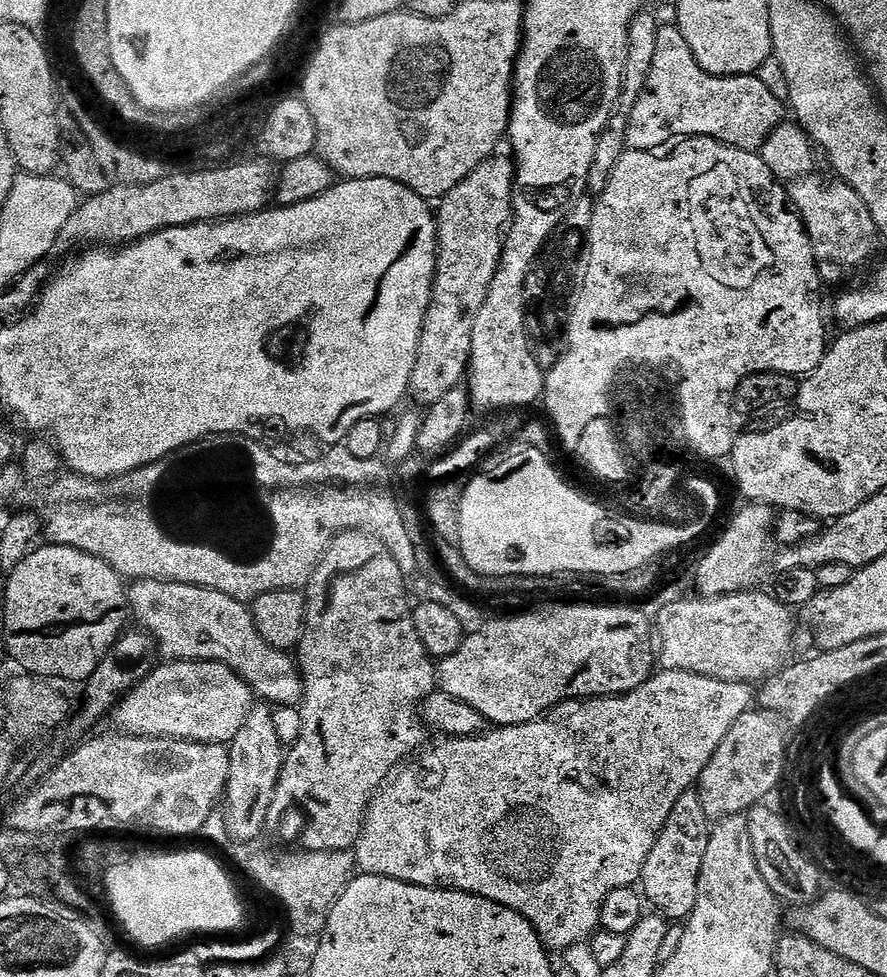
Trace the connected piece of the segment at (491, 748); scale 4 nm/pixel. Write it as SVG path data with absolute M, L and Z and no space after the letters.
M667 670L657 671L657 676L649 675L644 683L639 684L632 692L625 692L622 696L602 696L599 698L581 698L561 703L551 709L543 718L531 720L525 724L509 724L507 726L496 726L491 730L485 730L479 736L470 738L458 738L457 736L446 736L436 738L436 741L425 743L419 752L415 753L407 761L406 766L401 767L391 778L385 780L379 792L372 797L371 804L368 805L364 813L364 824L360 828L360 836L354 845L354 855L356 857L357 869L366 876L385 876L391 880L401 880L407 884L420 884L424 888L443 888L445 890L455 890L457 892L471 892L473 896L481 896L487 900L493 900L495 904L501 904L504 908L514 910L520 916L526 917L531 922L532 929L540 936L540 941L544 943L545 949L560 948L567 950L574 944L587 941L598 928L600 904L606 899L608 892L619 888L631 888L640 879L640 871L646 862L648 852L652 849L652 844L656 841L656 834L664 824L668 816L668 811L674 806L674 802L683 792L689 791L699 781L700 771L708 765L708 760L714 754L714 750L722 742L722 738L734 726L734 722L739 716L749 711L754 704L754 688L752 684L739 684L738 682L726 682L725 680L715 680L709 676L700 676L696 672L670 672Z

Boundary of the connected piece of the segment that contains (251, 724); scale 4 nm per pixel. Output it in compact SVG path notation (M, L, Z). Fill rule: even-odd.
M253 703L246 722L242 722L238 734L234 734L227 745L230 774L226 795L222 800L222 812L224 808L224 828L236 840L254 839L268 824L268 807L272 801L274 786L278 786L286 755L278 740L272 711L267 703Z

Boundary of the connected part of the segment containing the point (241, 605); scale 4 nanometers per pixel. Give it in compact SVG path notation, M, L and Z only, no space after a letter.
M137 580L128 589L135 623L156 639L165 661L212 660L225 664L248 683L261 701L272 706L295 705L302 695L302 677L295 659L283 648L270 646L258 630L247 603L218 590L165 580Z

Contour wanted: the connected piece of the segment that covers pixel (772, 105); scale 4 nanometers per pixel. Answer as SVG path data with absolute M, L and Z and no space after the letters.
M675 23L660 24L658 46L654 46L654 62L644 83L644 89L628 116L628 128L624 139L629 149L638 152L660 150L677 138L708 136L720 144L728 144L743 152L759 153L770 133L782 123L785 105L760 81L759 75L712 76L694 58L690 46Z

